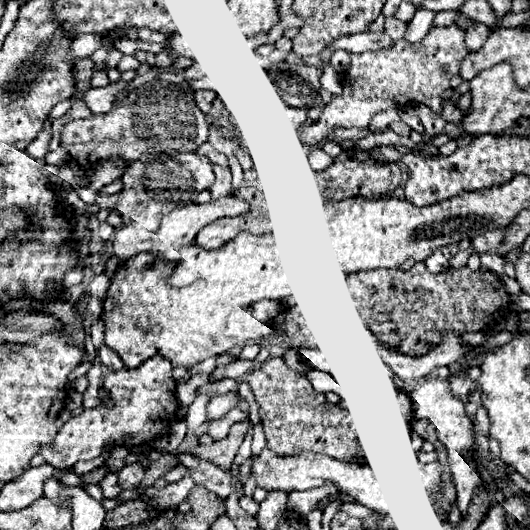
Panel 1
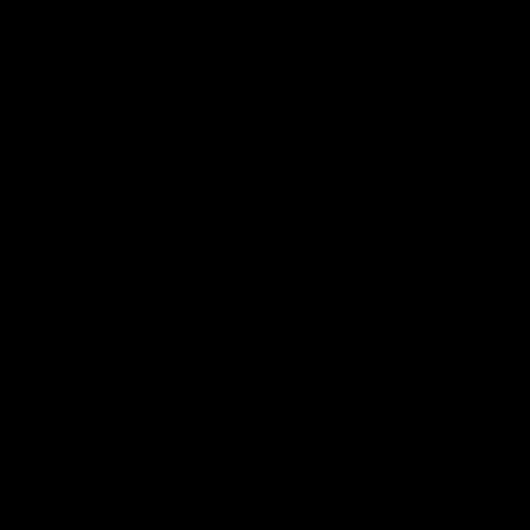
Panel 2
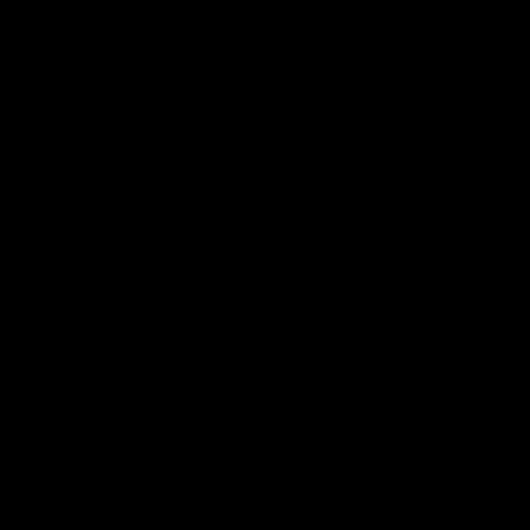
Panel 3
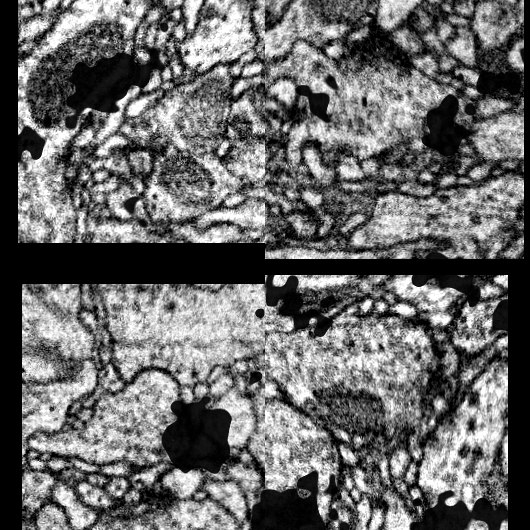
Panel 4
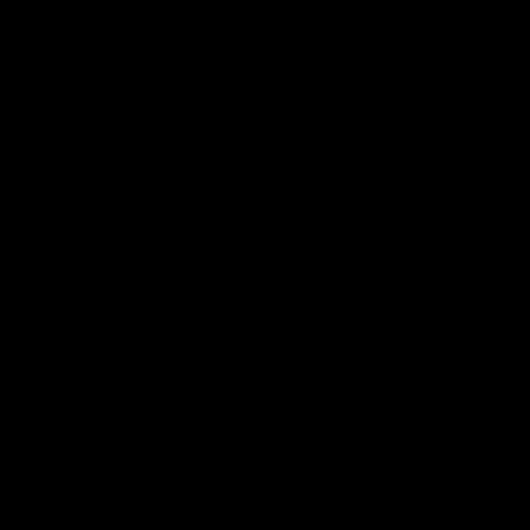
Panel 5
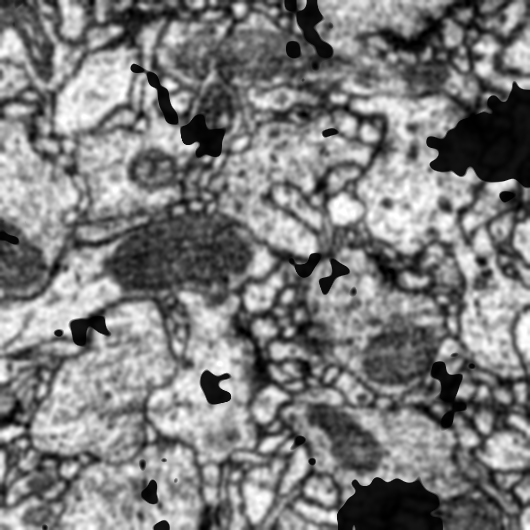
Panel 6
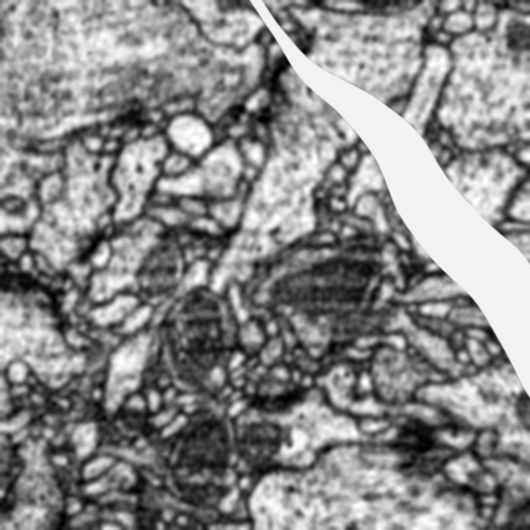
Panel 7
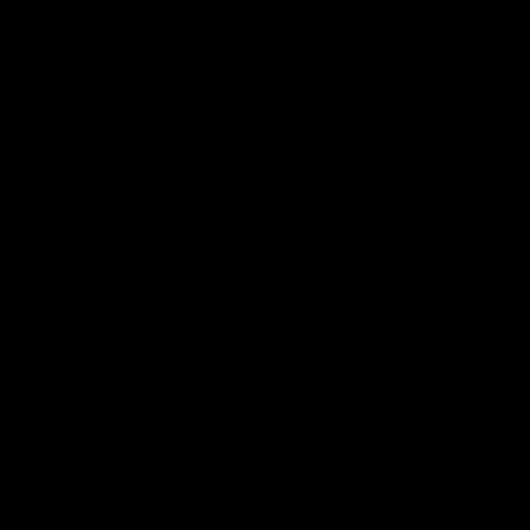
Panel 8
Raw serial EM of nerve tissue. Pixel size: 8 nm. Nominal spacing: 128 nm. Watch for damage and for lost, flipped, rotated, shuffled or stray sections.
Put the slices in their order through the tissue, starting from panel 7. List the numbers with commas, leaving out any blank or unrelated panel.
7, 1, 4, 6

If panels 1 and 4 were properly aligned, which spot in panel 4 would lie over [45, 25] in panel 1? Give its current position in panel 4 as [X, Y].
[99, 24]

